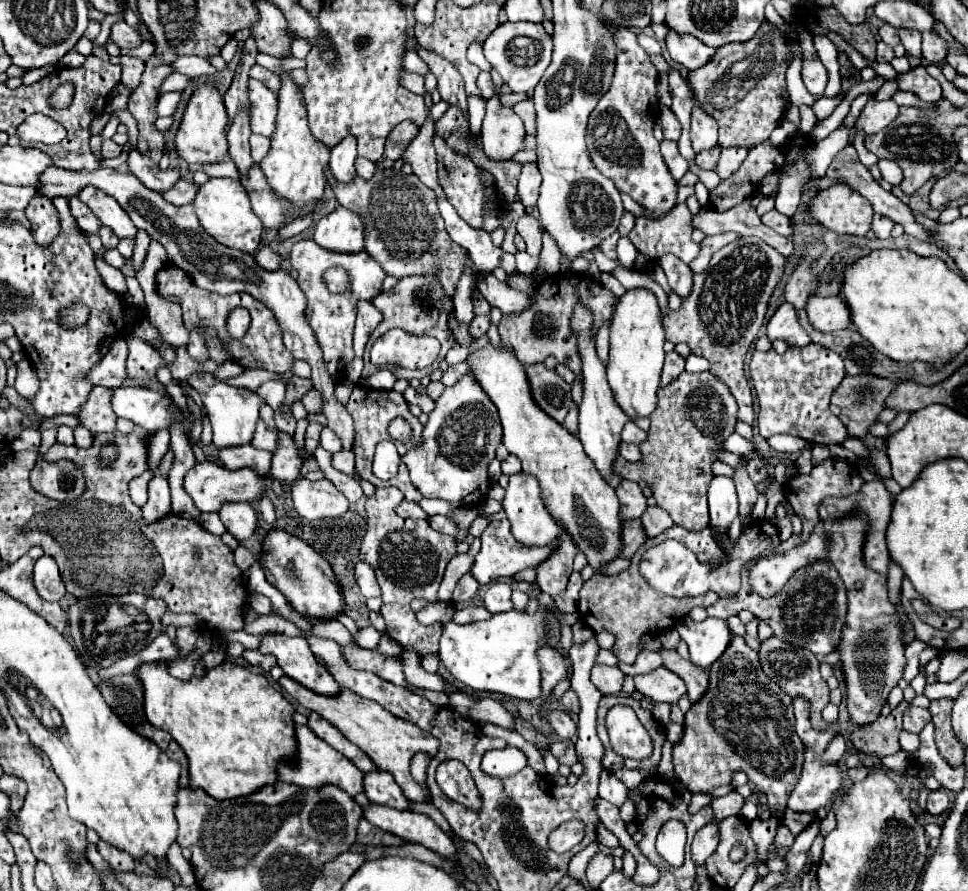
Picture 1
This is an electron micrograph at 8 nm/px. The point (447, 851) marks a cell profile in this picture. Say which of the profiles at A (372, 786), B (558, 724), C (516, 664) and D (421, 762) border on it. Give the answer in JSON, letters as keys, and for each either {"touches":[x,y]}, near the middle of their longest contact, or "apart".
{"A":{"touches":[389,806]},"B":"apart","C":"apart","D":"apart"}

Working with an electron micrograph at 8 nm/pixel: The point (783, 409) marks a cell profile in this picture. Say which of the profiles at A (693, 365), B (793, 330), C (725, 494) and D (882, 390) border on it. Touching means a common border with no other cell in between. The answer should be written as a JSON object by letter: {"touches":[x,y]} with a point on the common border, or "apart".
{"A":"apart","B":{"touches":[800,346]},"C":"apart","D":{"touches":[832,412]}}

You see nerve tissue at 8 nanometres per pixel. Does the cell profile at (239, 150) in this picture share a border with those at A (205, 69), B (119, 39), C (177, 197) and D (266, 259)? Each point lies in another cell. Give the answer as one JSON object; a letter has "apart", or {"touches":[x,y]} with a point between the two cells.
{"A":"apart","B":"apart","C":"apart","D":"apart"}

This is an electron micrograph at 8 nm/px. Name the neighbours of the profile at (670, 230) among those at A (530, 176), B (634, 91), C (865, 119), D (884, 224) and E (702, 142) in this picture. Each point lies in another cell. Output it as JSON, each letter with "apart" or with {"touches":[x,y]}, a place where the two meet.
{"A":"apart","B":{"touches":[663,216]},"C":"apart","D":"apart","E":"apart"}

